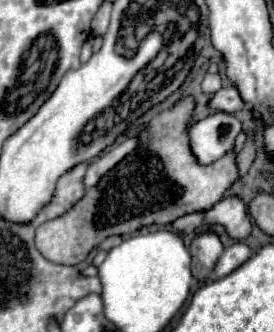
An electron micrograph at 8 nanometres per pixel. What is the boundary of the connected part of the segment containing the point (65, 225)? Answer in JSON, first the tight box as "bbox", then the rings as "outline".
{"bbox":[35,98,237,266],"outline":[[[187,98],[185,102],[173,106],[171,110],[155,116],[151,120],[151,124],[141,132],[141,144],[137,146],[137,152],[129,154],[121,164],[117,164],[109,174],[105,174],[97,186],[89,188],[87,194],[83,196],[83,200],[79,200],[69,212],[65,212],[63,216],[59,216],[55,220],[49,220],[37,228],[37,236],[35,236],[37,250],[51,262],[77,266],[77,264],[85,262],[89,252],[95,250],[109,236],[133,234],[139,228],[153,226],[153,224],[165,226],[179,216],[185,216],[195,210],[211,208],[215,202],[219,202],[223,198],[223,192],[237,180],[235,158],[233,158],[233,152],[229,152],[229,156],[223,156],[221,160],[217,160],[209,166],[201,166],[201,164],[197,164],[197,160],[193,160],[193,154],[189,152],[187,130],[185,130],[191,110],[193,110],[193,100]]]}

